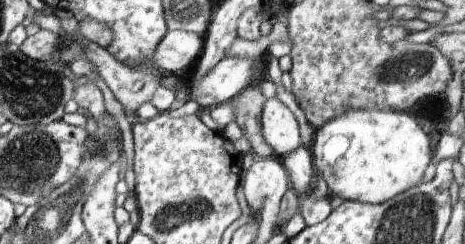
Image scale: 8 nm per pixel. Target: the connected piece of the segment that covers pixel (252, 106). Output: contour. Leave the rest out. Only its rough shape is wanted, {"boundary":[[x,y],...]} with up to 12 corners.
{"boundary":[[257,83],[228,101],[234,121],[262,159],[275,156],[263,138],[266,97]]}

